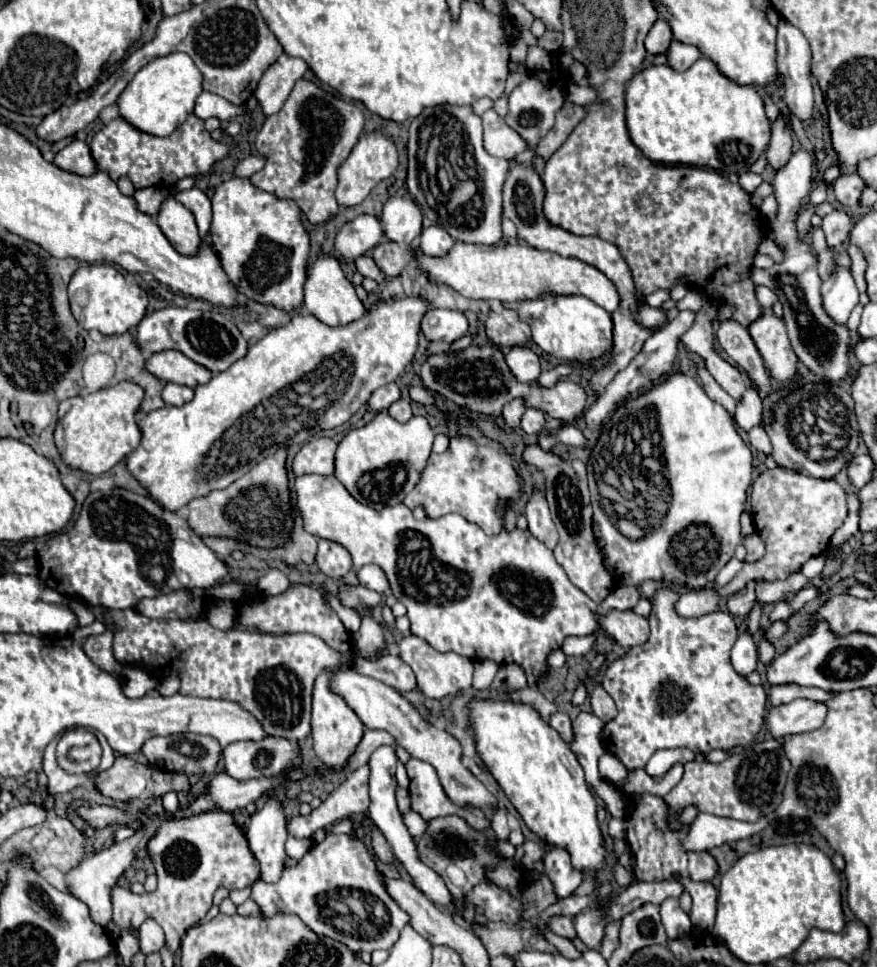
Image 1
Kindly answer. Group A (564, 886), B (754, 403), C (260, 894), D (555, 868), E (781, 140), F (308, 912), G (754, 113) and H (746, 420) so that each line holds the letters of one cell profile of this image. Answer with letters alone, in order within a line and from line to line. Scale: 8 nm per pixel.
A D
B H
C F
E
G

